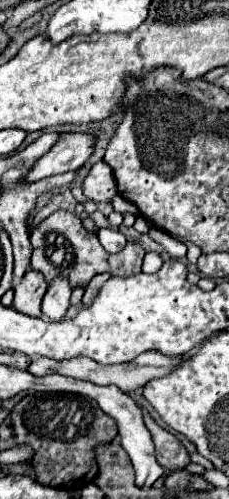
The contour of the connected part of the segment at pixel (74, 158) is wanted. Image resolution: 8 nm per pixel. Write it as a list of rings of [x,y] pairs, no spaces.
[[[65,133],[65,137],[61,137],[61,141],[49,153],[45,153],[45,157],[41,157],[41,161],[37,161],[37,165],[31,169],[27,179],[37,181],[37,179],[43,179],[49,175],[79,169],[91,157],[95,143],[97,143],[95,135]]]

